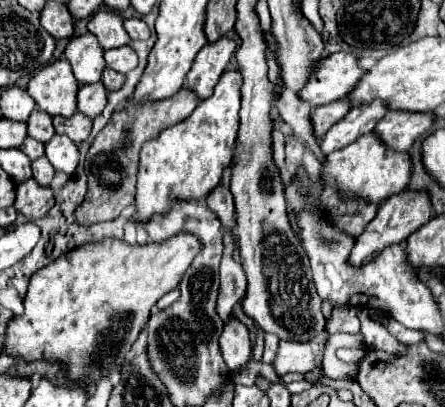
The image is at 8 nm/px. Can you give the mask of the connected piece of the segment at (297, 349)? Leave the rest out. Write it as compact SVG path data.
M320 332L310 342L300 343L282 340L278 354L276 354L274 370L280 376L284 376L288 372L300 372L300 374L310 372L314 366L318 366L322 362L326 342L328 342L328 332Z

